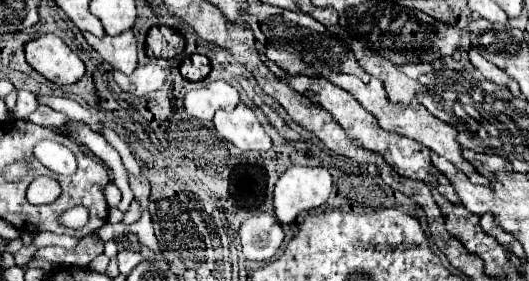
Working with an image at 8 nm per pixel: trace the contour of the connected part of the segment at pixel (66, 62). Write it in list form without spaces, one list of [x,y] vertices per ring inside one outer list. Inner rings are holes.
[[[43,34],[25,46],[27,62],[53,84],[75,84],[85,74],[85,64],[55,34]]]

